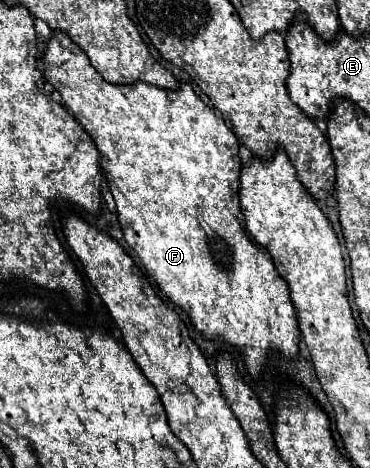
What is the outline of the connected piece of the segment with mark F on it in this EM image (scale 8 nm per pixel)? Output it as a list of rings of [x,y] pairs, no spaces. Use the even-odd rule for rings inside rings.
[[[53,31],[43,65],[45,79],[61,93],[67,111],[97,145],[125,241],[137,253],[161,293],[189,315],[199,335],[239,349],[245,369],[255,381],[263,377],[269,353],[279,353],[289,361],[295,359],[301,341],[297,315],[291,307],[287,283],[281,281],[269,251],[257,245],[245,229],[239,209],[239,175],[243,169],[239,141],[223,117],[207,107],[189,83],[183,83],[179,91],[165,91],[149,83],[107,83],[91,67],[85,51],[61,31]]]

